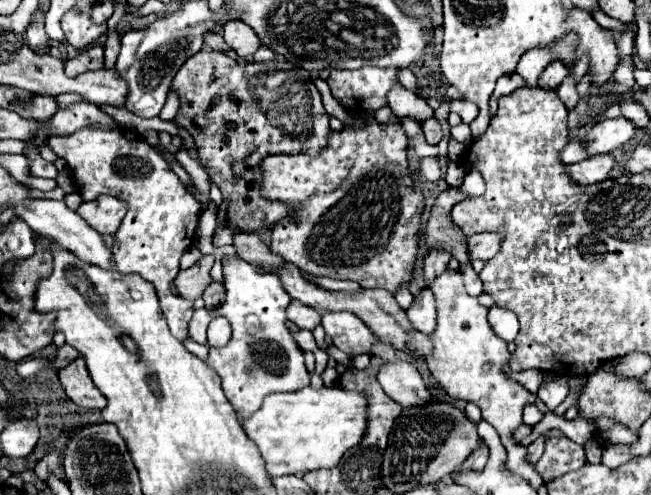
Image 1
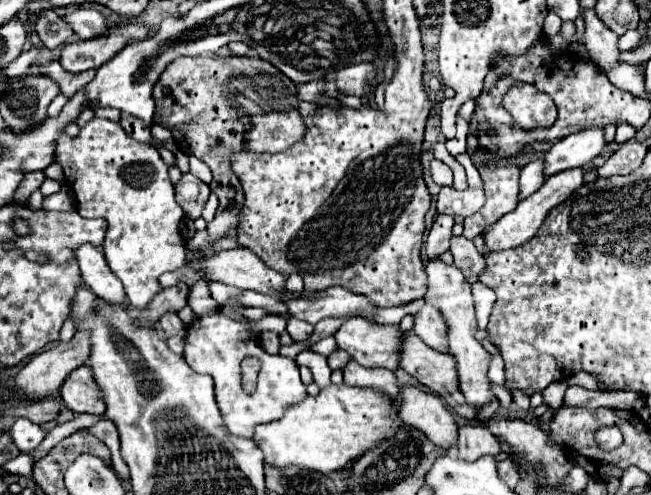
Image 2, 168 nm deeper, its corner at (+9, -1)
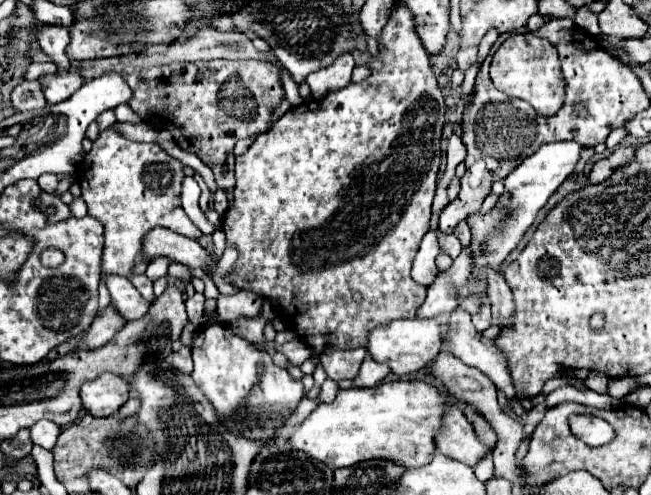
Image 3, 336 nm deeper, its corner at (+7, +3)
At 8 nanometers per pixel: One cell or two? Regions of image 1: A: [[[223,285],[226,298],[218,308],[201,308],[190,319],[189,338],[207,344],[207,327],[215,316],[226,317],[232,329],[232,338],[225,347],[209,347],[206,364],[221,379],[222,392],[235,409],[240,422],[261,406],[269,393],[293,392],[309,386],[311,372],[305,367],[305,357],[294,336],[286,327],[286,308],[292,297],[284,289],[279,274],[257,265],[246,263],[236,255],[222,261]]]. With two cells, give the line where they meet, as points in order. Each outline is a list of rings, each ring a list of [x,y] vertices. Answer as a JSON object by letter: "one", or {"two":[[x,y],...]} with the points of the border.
{"A":"one"}

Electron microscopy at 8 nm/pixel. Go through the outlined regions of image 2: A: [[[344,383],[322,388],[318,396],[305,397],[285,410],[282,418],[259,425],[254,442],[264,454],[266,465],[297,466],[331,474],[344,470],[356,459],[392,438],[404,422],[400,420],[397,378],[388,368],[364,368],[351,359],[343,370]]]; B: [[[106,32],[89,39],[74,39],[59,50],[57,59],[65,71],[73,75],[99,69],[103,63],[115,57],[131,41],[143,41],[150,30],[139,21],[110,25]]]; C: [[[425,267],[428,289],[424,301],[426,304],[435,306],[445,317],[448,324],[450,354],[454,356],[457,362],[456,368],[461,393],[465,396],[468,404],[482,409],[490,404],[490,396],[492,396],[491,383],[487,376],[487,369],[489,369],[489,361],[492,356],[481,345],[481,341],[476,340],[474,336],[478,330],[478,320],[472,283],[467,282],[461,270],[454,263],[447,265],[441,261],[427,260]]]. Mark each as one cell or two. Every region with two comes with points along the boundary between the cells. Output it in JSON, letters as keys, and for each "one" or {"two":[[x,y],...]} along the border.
{"A":{"two":[[343,383],[360,387],[379,388],[391,398],[398,399]]},"B":"one","C":"one"}

